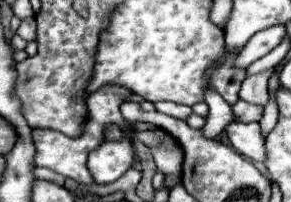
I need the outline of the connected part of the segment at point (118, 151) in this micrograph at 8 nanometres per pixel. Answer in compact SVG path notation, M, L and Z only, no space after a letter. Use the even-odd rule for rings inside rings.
M131 139L105 141L101 143L87 161L87 169L97 185L107 185L117 181L133 165L133 145Z

